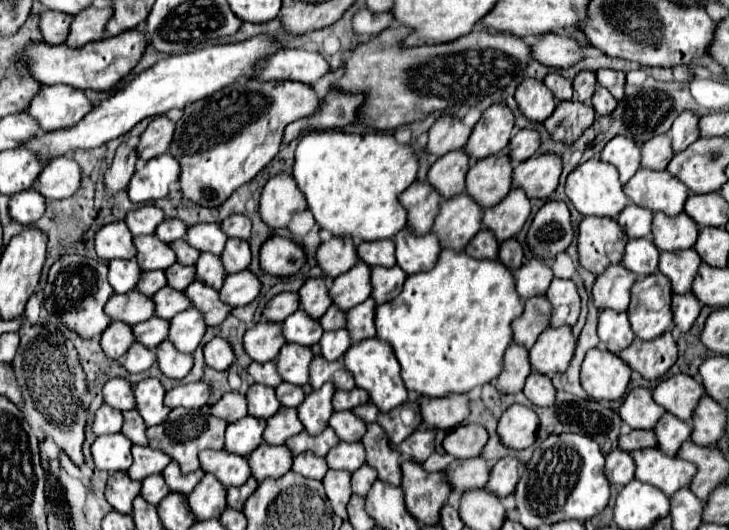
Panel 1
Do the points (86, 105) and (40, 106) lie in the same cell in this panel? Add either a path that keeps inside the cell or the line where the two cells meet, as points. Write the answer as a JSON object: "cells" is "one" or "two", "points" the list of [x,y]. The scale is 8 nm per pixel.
{"cells":"one","points":[[59,102]]}

